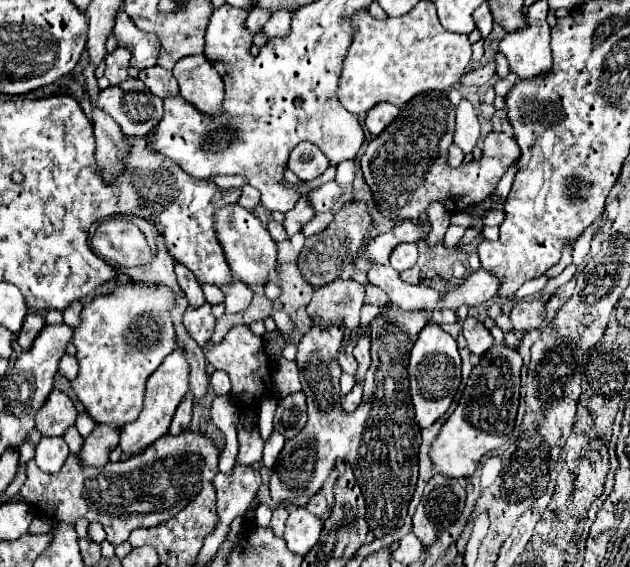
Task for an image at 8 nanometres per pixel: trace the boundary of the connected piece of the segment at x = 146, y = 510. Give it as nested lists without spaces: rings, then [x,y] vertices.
[[[191,431],[181,433],[181,435],[167,433],[167,437],[157,439],[143,453],[137,453],[137,455],[133,455],[125,461],[117,461],[117,463],[109,461],[103,469],[101,467],[81,467],[77,457],[69,455],[59,473],[49,475],[49,473],[43,473],[37,467],[37,463],[31,459],[27,463],[27,481],[19,495],[23,497],[25,503],[29,503],[35,511],[39,509],[39,513],[49,519],[55,517],[57,521],[75,523],[79,517],[87,517],[89,521],[101,521],[101,525],[107,533],[107,541],[111,541],[113,545],[119,545],[119,543],[127,541],[127,537],[133,529],[155,527],[155,525],[175,517],[199,493],[203,483],[213,481],[213,477],[219,471],[217,459],[219,459],[219,451],[205,435],[191,433]]]

